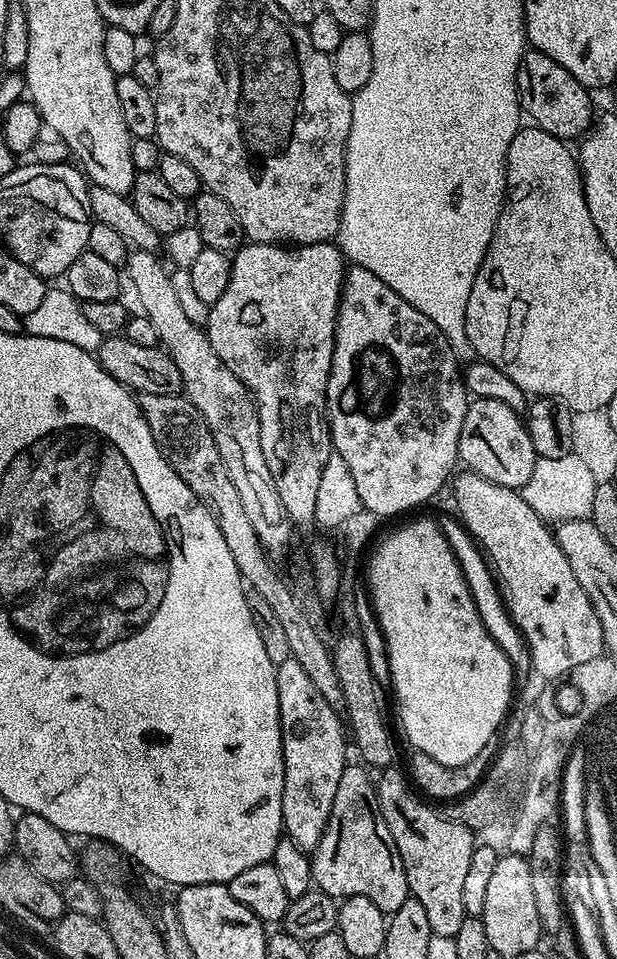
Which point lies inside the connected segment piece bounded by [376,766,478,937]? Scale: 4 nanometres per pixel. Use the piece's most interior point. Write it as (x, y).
(435, 851)

